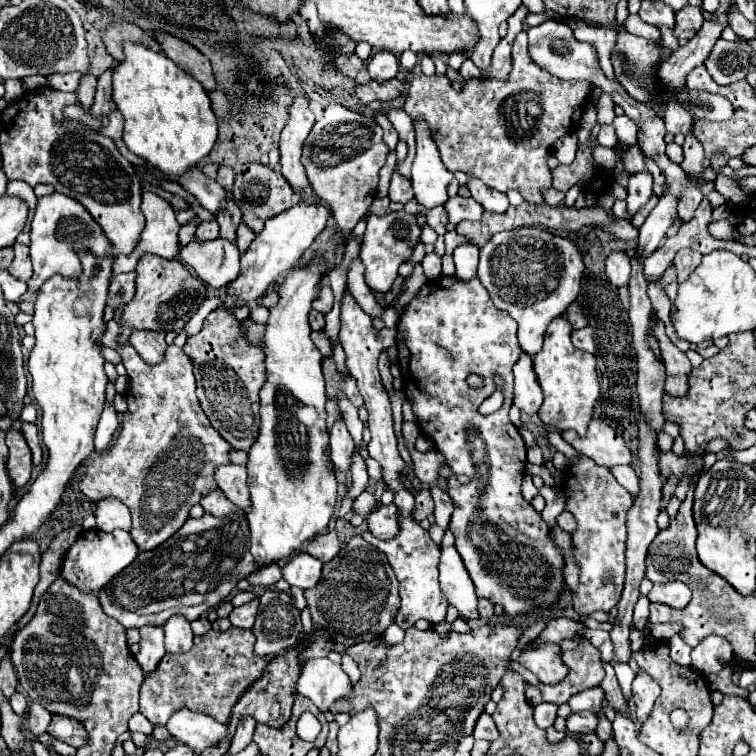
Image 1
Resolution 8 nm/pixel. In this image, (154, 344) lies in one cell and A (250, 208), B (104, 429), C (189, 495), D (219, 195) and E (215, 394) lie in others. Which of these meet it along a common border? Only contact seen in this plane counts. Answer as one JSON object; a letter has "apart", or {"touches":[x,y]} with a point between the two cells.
{"A":"apart","B":"apart","C":{"touches":[142,357]},"D":"apart","E":"apart"}

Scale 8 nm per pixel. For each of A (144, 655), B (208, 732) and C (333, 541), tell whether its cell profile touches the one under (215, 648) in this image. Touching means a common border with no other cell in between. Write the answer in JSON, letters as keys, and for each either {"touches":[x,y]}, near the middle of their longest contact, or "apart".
{"A":{"touches":[157,665]},"B":{"touches":[196,712]},"C":"apart"}

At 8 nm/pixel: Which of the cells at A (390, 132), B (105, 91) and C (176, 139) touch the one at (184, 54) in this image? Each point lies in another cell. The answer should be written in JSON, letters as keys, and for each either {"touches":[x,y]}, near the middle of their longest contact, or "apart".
{"A":"apart","B":"apart","C":{"touches":[185,72]}}

